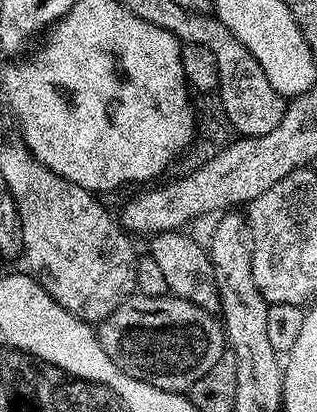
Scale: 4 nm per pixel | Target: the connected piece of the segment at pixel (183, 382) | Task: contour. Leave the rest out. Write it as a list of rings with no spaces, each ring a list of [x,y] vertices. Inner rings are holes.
[[[134,294],[124,300],[106,320],[99,325],[99,335],[103,350],[131,378],[147,382],[164,392],[184,393],[193,383],[198,382],[218,362],[227,350],[225,329],[222,321],[214,313],[195,306],[179,297],[166,294],[163,296],[147,296]]]

